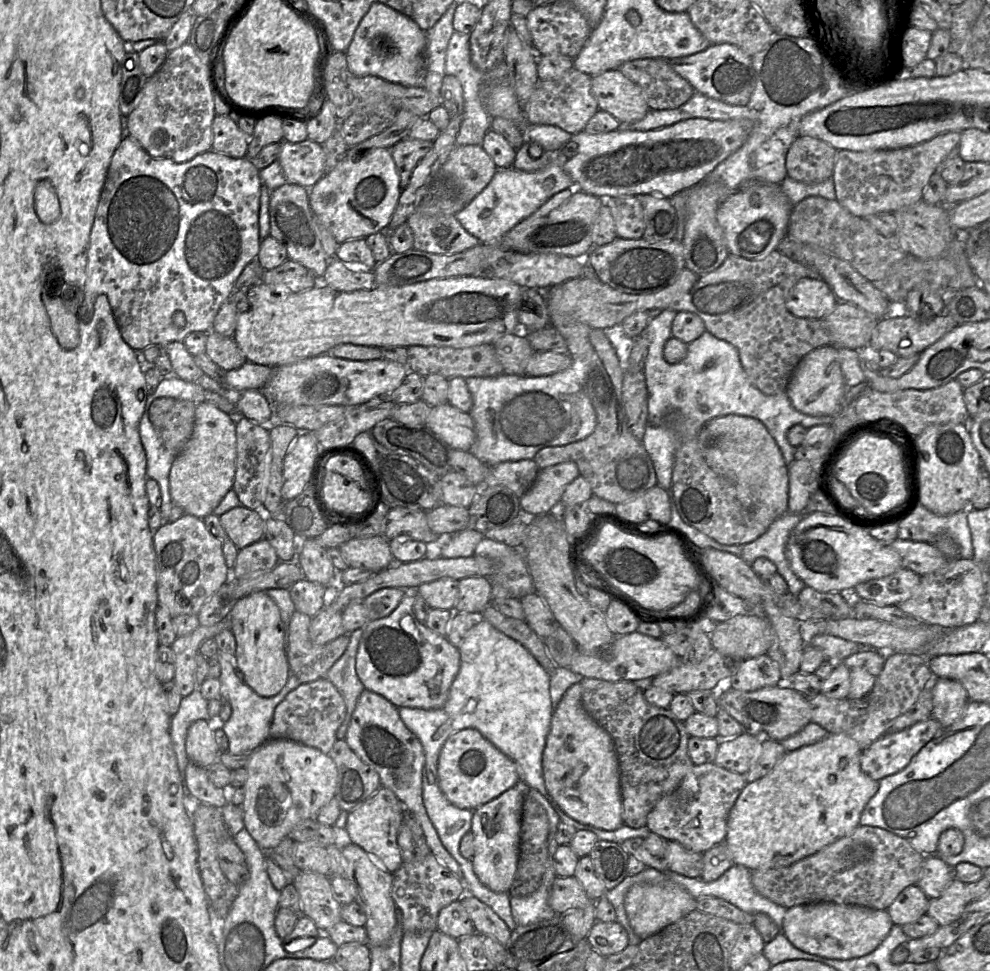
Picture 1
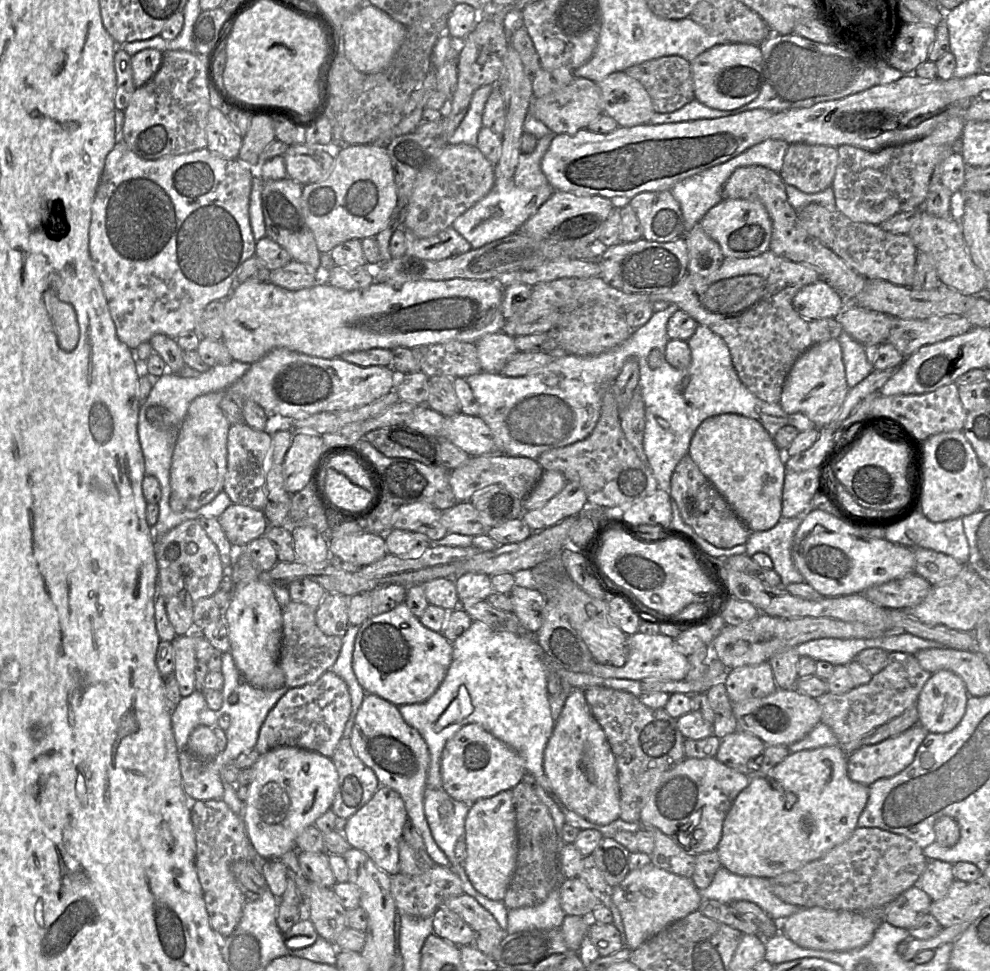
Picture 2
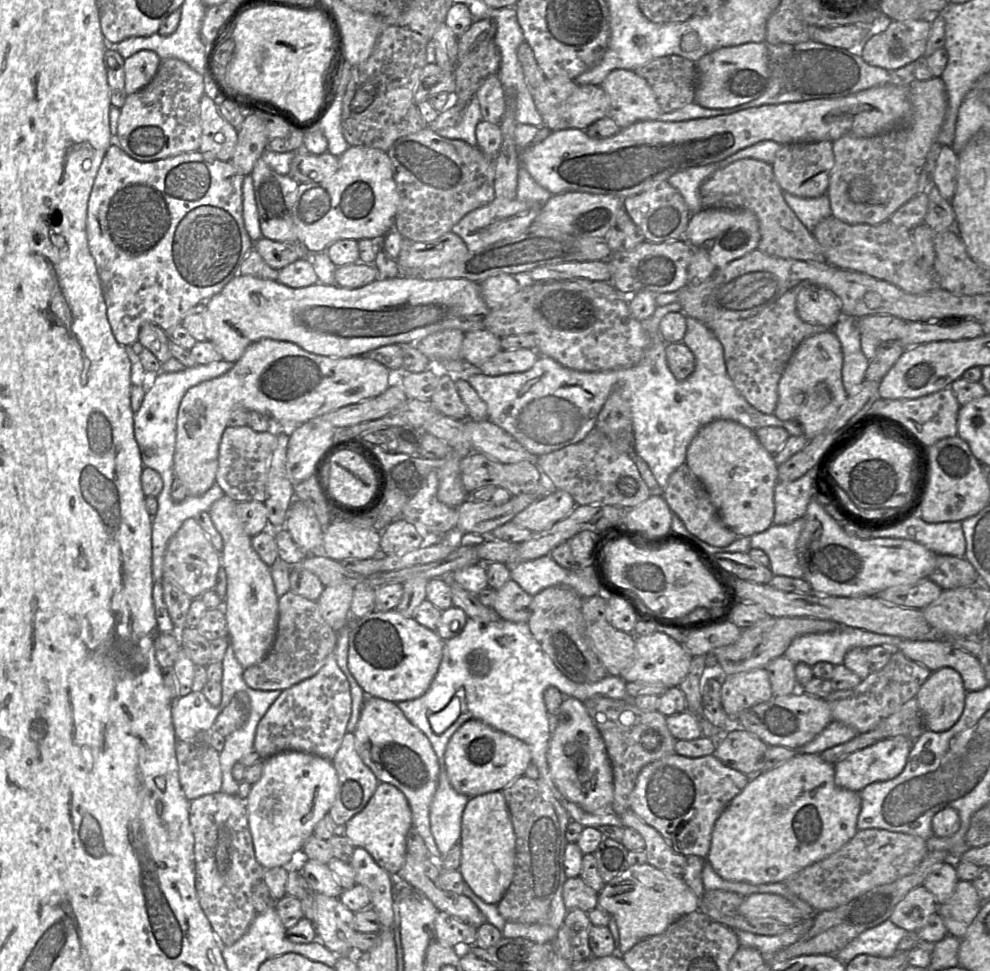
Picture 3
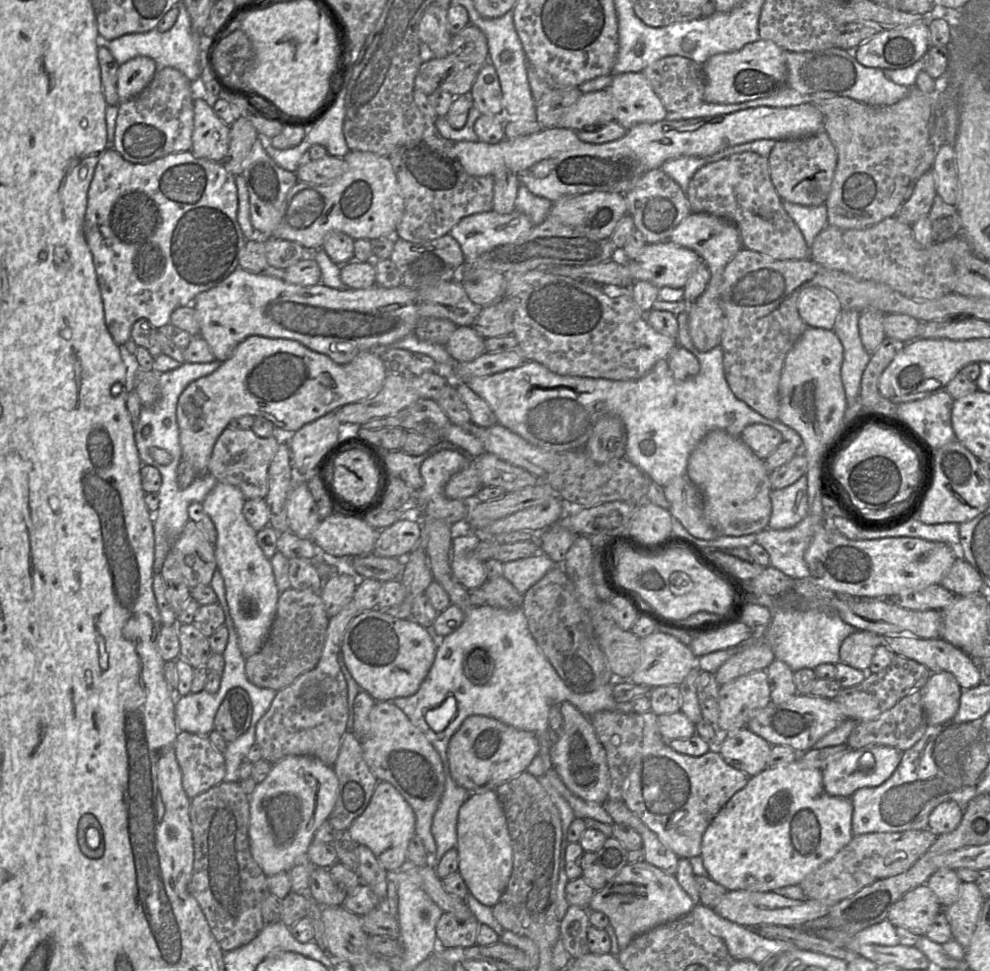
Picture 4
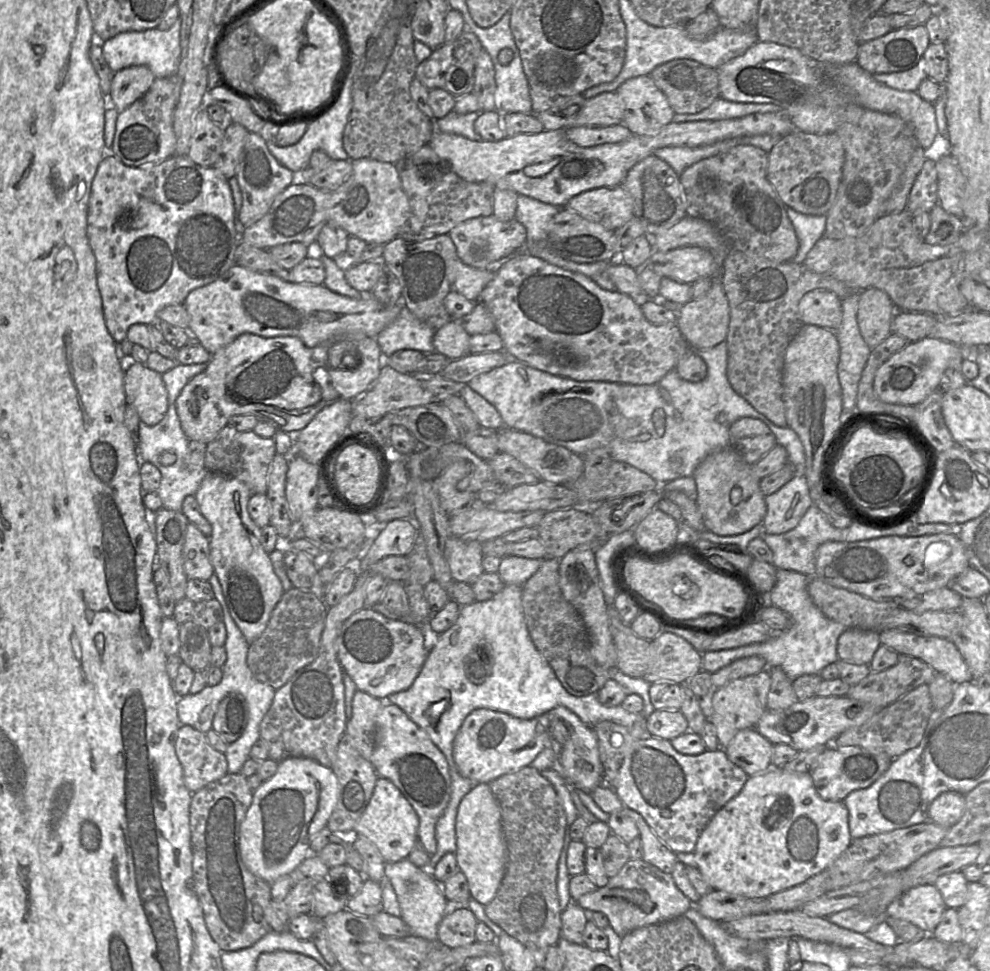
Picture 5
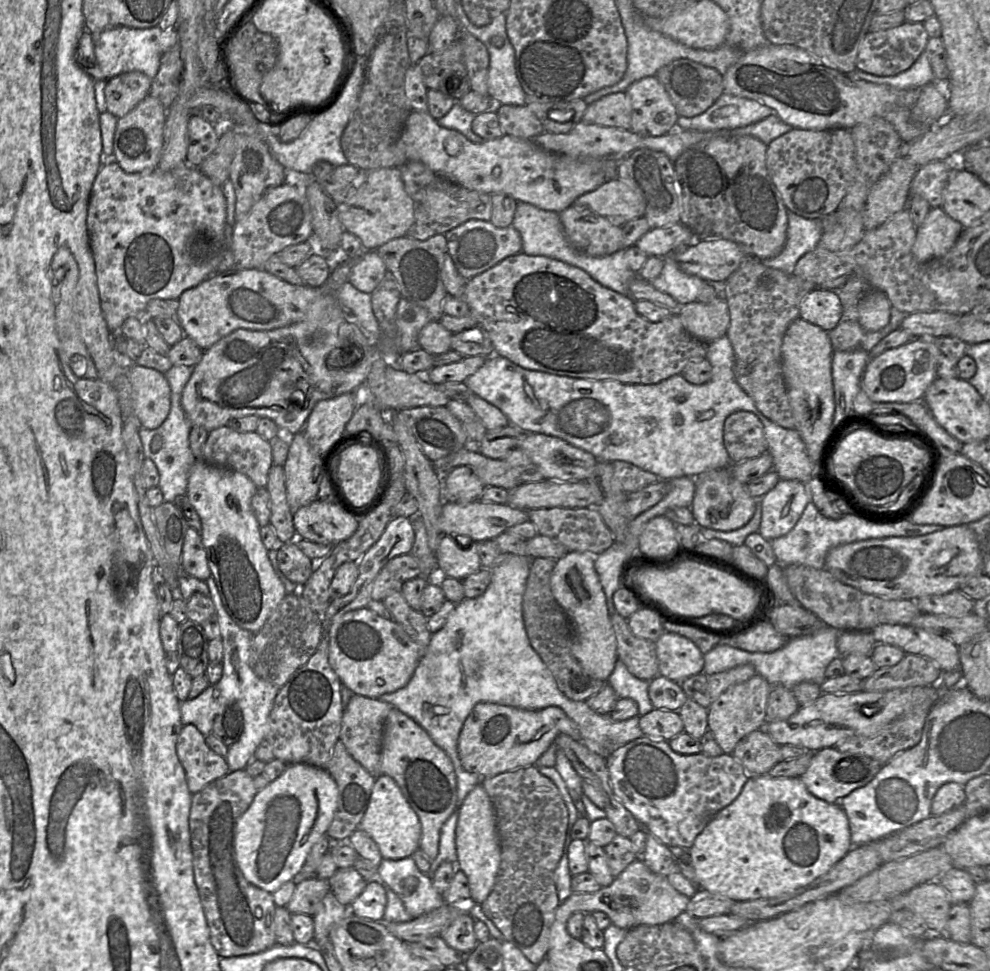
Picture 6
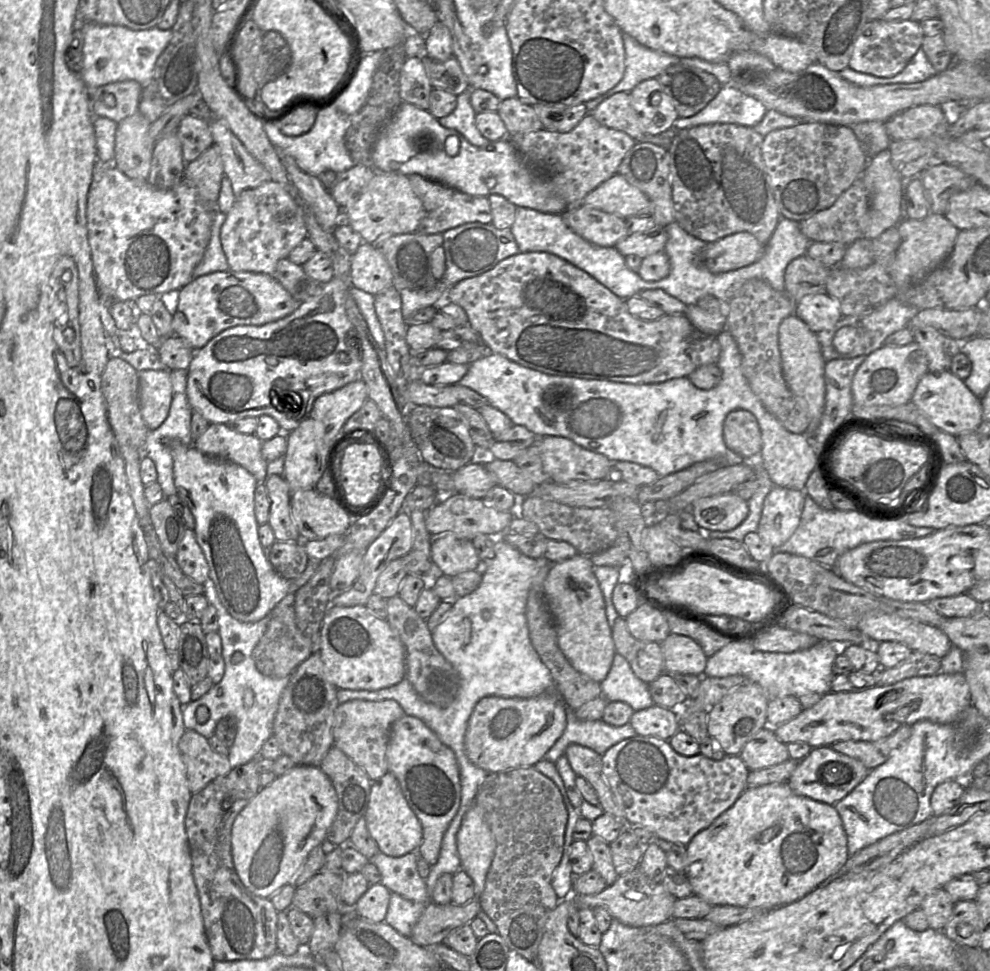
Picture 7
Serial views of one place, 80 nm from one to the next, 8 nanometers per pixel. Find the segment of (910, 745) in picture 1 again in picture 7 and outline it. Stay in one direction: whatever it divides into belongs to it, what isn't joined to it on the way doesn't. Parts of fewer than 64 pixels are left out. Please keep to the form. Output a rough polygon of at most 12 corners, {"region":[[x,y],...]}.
{"region":[[830,746],[813,748],[787,780],[835,805],[869,774]]}

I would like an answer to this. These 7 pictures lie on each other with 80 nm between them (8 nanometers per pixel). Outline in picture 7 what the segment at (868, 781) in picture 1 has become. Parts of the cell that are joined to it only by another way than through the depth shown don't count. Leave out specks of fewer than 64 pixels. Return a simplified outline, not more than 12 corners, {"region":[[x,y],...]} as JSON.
{"region":[[747,787],[686,845],[711,906],[772,910],[847,862],[835,806]]}

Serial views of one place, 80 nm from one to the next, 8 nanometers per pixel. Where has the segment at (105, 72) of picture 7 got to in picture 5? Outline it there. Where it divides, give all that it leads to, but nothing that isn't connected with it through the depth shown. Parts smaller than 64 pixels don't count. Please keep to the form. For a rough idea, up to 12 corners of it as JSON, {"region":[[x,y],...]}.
{"region":[[178,18],[167,31],[119,33],[103,42],[114,73],[146,66],[175,77],[181,57]]}

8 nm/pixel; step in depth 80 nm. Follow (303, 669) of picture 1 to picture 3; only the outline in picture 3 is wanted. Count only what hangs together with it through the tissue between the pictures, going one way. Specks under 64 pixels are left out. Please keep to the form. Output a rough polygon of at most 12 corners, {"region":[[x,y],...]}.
{"region":[[278,598],[277,633],[252,689],[283,691],[311,678],[338,632],[317,601]]}

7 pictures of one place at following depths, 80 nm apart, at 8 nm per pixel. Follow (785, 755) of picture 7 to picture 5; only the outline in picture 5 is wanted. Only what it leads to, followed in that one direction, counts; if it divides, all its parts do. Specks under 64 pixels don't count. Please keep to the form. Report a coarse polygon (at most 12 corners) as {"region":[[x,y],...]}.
{"region":[[755,728],[723,750],[750,777],[772,767],[773,747]]}

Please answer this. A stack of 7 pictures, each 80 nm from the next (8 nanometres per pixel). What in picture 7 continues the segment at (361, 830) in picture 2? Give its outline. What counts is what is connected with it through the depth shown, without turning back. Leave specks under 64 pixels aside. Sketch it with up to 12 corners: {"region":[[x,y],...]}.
{"region":[[398,780],[372,782],[364,817],[381,853],[417,852],[422,827]]}

